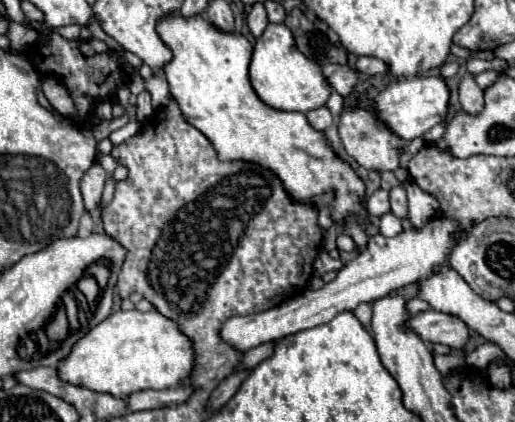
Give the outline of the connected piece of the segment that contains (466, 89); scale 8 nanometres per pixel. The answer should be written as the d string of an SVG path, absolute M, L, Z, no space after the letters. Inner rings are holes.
M466 74L460 82L460 104L462 104L462 110L472 116L480 114L484 108L484 92L476 86L470 74Z

